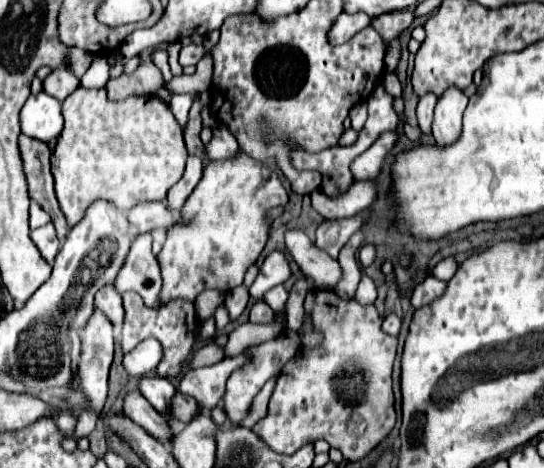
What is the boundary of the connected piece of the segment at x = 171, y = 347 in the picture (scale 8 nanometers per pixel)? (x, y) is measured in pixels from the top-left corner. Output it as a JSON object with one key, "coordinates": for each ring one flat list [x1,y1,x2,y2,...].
{"coordinates":[[126,291,124,295,124,325,122,325,122,351,134,349,140,341,146,337,154,337,162,343,164,347,164,357,156,369,160,377,174,377,180,373,184,361,192,353,192,343,194,343,194,327,198,327,198,317,194,311,194,303,190,301,170,301,158,309,150,309,142,303,142,297,134,291]]}

